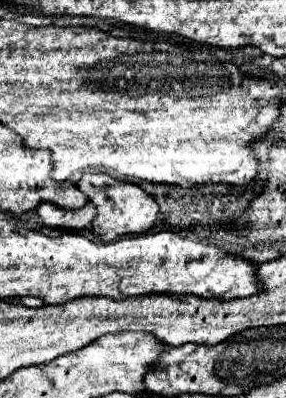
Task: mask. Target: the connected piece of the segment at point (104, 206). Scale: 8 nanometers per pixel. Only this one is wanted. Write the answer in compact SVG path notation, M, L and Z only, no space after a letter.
M144 189L118 199L98 195L92 201L98 207L98 215L92 221L92 231L104 241L112 241L126 233L146 233L158 219L158 203Z

